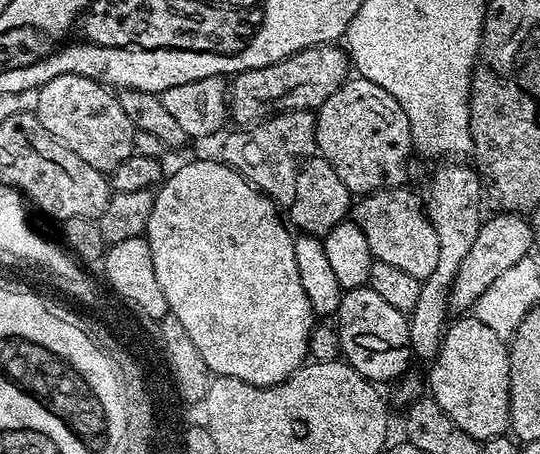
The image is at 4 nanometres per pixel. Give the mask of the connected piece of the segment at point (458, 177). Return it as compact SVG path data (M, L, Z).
M443 163L439 170L431 177L431 198L426 198L425 208L427 217L433 223L433 231L437 231L437 268L433 275L424 279L421 295L417 299L417 307L409 314L409 349L416 358L434 358L439 351L439 342L442 341L448 326L445 311L450 304L451 287L455 282L457 271L469 255L469 247L477 240L477 231L481 224L479 217L479 193L481 197L481 182L478 172L470 164Z

